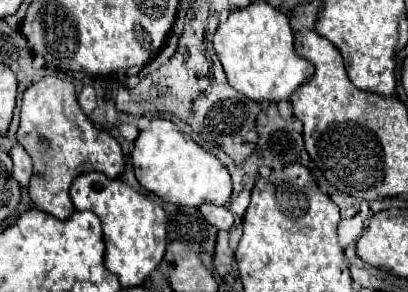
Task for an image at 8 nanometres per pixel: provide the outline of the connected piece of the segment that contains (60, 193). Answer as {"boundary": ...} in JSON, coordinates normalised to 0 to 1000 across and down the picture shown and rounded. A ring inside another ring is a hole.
{"boundary":[[[110,264],[81,284],[56,318],[51,428],[42,483],[81,545],[81,606],[71,627],[71,675],[86,716],[110,723],[150,757],[174,743],[169,640],[194,599],[238,586],[267,613],[287,613],[306,586],[306,551],[292,490],[252,442],[238,442],[218,401],[199,380],[184,298],[174,277],[150,264]]]}

